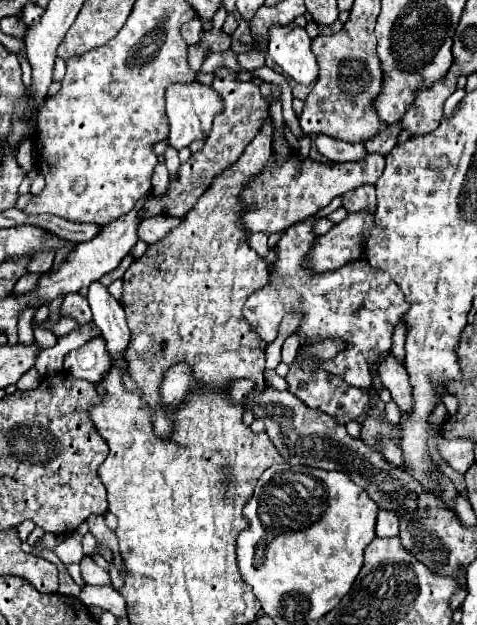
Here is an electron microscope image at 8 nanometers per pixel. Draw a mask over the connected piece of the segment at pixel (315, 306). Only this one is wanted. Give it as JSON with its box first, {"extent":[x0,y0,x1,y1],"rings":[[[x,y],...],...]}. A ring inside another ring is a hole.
{"extent":[243,218,409,388],"rings":[[[307,218],[305,222],[287,228],[283,238],[275,246],[279,260],[275,262],[275,270],[269,276],[269,284],[249,296],[243,314],[257,336],[269,344],[277,338],[283,316],[291,310],[301,312],[303,322],[297,330],[301,342],[319,342],[325,338],[347,340],[347,348],[339,352],[337,358],[321,366],[331,374],[343,376],[347,384],[369,388],[371,366],[381,352],[391,350],[393,332],[409,310],[409,302],[405,300],[401,288],[393,282],[393,278],[369,266],[367,260],[355,260],[353,264],[345,264],[339,270],[323,274],[311,274],[309,270],[305,270],[303,260],[305,256],[309,256],[309,248],[313,248],[315,240],[311,232],[315,220],[317,218]]]}

